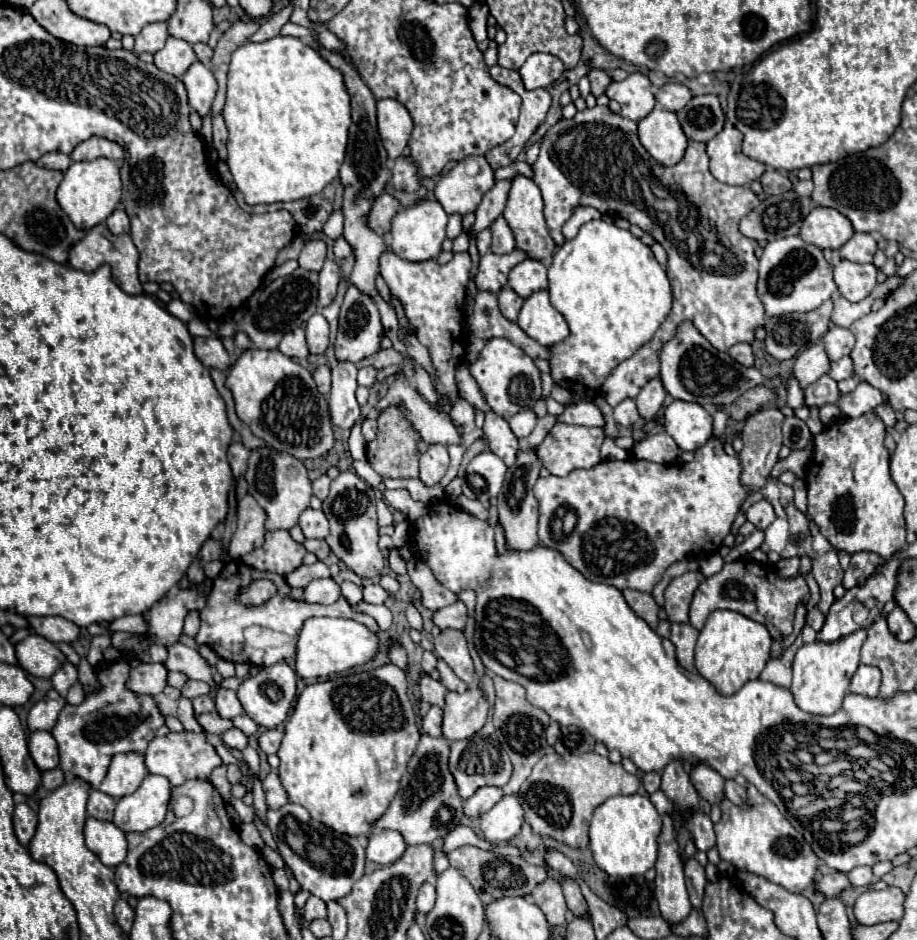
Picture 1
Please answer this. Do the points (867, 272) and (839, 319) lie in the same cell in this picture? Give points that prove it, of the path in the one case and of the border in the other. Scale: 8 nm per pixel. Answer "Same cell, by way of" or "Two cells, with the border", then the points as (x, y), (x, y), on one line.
Two cells, with the border (837, 295), (843, 296), (853, 303), (862, 301), (870, 296)

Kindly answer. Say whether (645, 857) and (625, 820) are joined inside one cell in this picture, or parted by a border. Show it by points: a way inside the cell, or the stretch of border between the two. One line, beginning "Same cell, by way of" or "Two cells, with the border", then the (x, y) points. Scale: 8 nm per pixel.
Same cell, by way of (639, 836)

